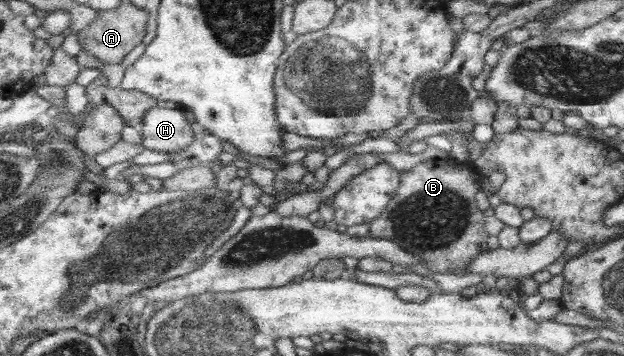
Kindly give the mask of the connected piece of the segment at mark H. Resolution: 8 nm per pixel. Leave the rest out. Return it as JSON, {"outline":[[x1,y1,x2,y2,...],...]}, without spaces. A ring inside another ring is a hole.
{"outline":[[162,104,152,107,144,116,140,131,145,148,173,154,193,145,193,126,178,107,169,109]]}

